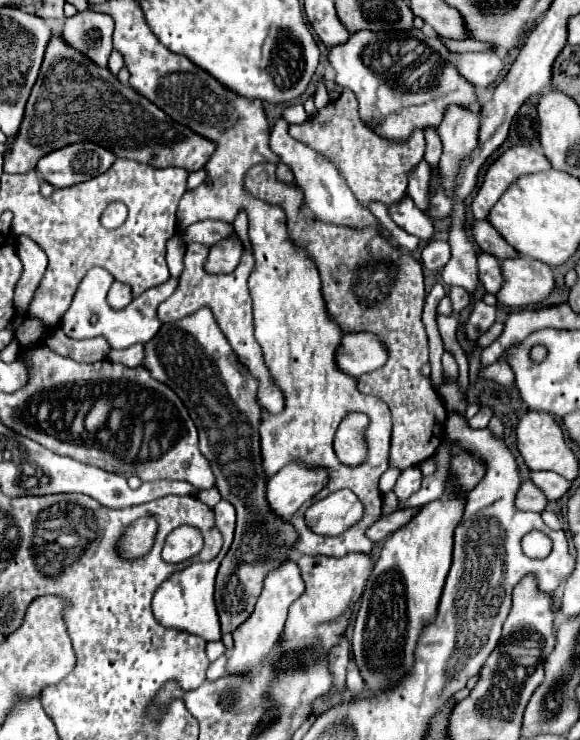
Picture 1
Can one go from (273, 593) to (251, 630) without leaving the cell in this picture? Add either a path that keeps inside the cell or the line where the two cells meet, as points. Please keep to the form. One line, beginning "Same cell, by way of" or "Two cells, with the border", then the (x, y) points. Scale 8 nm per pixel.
Same cell, by way of (259, 629)

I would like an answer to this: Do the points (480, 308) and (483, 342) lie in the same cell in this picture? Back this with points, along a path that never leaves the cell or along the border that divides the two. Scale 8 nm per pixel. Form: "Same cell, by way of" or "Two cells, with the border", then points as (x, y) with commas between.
Two cells, with the border (475, 342), (483, 333), (488, 331), (496, 322), (501, 320)

